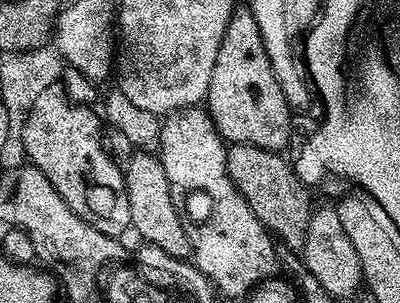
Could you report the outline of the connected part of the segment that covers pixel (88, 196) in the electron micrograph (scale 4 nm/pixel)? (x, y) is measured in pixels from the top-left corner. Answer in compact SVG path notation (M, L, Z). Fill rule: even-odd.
M62 87L47 88L33 102L27 112L21 127L23 134L23 152L28 161L34 164L49 182L65 198L65 202L82 220L89 222L93 230L101 230L101 234L109 234L116 238L122 237L123 231L131 228L129 214L129 194L127 193L127 178L122 167L117 165L116 157L112 156L105 143L104 121L94 107L85 104L74 104Z

